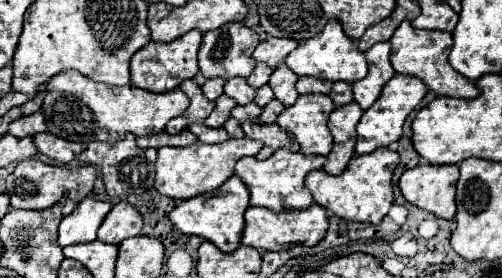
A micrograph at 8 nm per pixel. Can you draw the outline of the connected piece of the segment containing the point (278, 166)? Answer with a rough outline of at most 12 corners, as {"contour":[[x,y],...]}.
{"contour":[[279,148],[263,162],[243,156],[235,174],[251,206],[305,210],[303,180],[325,156]]}

